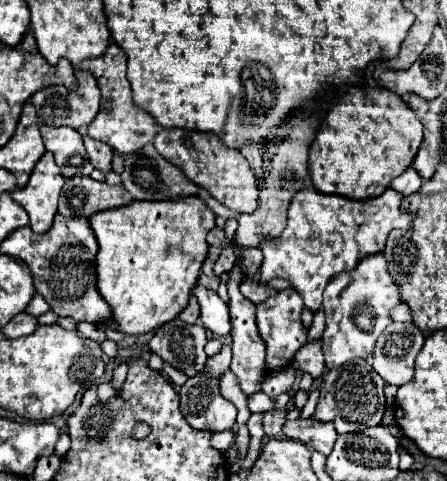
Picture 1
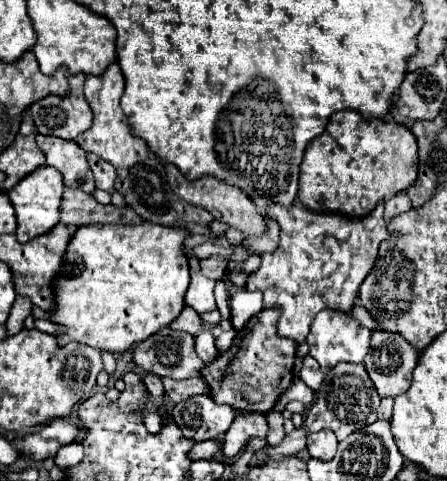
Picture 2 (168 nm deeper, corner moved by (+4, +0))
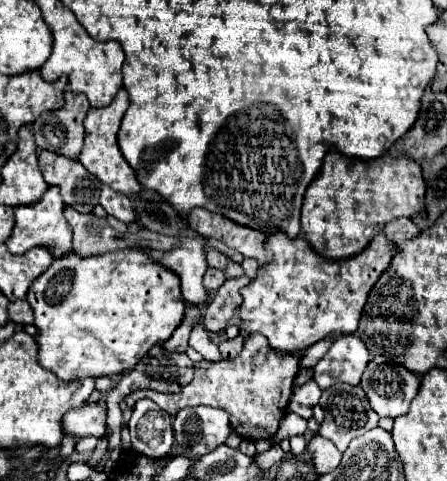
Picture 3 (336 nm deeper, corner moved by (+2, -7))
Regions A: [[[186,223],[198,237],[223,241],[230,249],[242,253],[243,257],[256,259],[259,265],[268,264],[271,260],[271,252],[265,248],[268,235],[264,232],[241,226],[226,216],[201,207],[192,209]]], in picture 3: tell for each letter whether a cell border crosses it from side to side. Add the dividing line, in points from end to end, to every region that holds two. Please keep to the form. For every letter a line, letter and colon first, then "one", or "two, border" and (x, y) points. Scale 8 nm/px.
A: one

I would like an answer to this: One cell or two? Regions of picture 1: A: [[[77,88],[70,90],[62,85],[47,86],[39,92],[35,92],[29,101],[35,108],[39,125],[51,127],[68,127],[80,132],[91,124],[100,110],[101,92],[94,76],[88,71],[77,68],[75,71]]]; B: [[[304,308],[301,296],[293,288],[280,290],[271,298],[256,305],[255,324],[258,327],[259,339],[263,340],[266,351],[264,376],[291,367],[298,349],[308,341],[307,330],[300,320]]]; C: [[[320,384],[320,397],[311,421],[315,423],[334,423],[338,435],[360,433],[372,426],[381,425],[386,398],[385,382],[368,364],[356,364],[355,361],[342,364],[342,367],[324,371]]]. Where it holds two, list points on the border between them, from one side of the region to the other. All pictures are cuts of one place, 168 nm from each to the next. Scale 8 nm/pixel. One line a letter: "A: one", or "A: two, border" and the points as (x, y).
A: one
B: one
C: one

